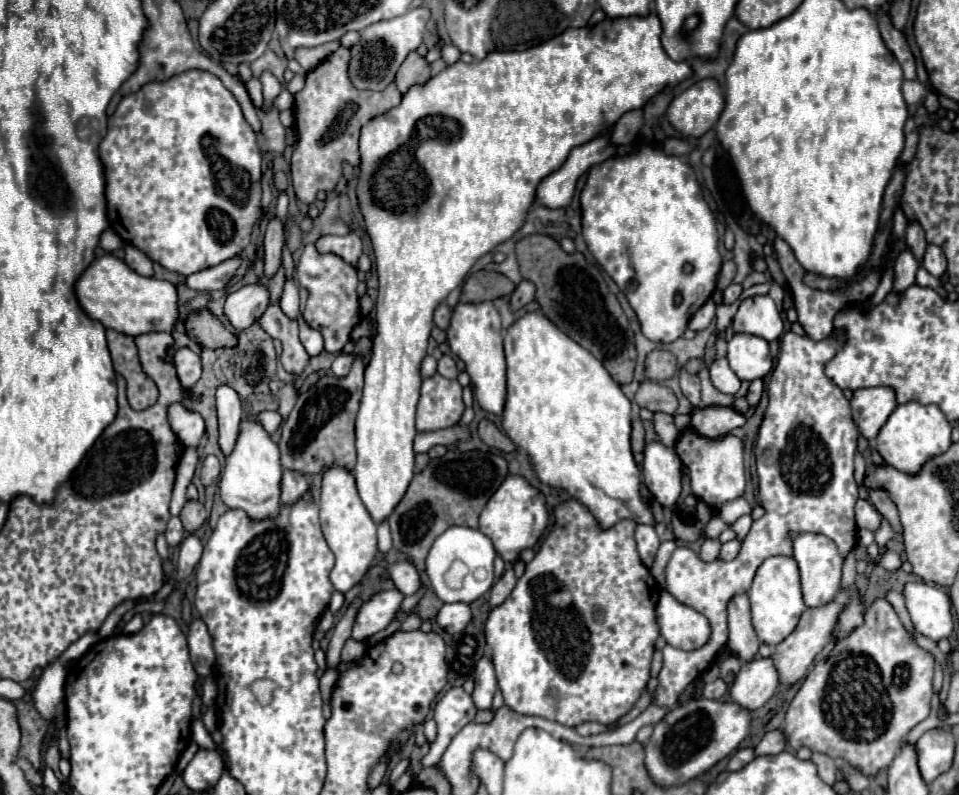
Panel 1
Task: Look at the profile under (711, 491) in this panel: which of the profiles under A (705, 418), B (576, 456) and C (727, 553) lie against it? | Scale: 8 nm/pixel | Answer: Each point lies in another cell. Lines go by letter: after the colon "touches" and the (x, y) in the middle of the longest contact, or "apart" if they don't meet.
A: touches (706, 437)
B: apart
C: apart

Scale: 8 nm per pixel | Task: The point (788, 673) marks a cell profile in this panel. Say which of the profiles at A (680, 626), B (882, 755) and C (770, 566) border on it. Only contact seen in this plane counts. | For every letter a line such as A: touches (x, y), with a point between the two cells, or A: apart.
A: apart
B: touches (808, 670)
C: touches (793, 629)

